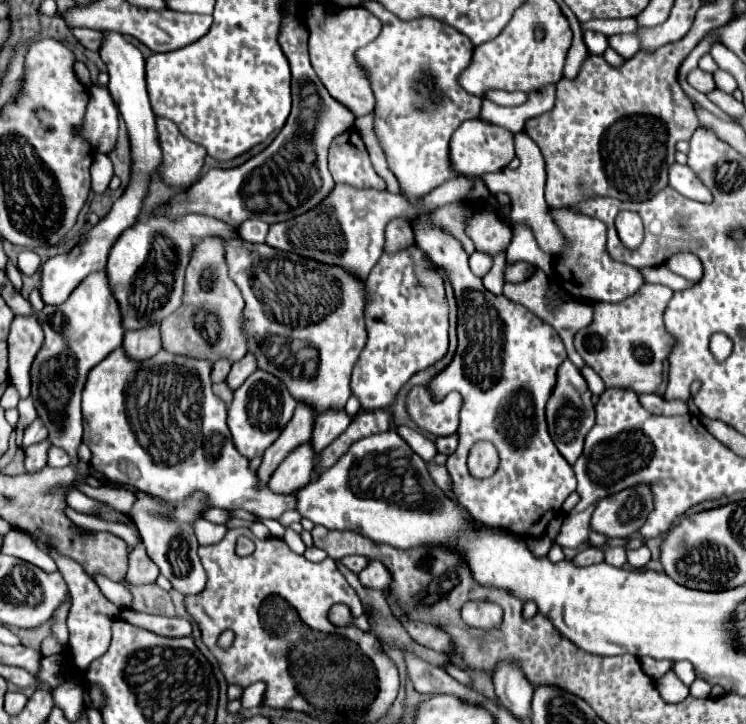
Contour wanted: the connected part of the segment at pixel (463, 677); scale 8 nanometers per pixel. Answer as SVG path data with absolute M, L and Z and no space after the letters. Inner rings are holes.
M452 663L444 665L444 671L448 671L448 673L450 673L450 677L454 677L458 683L464 683L464 685L468 685L468 683L470 683L470 675L468 675L466 671L458 669L458 667L456 667L456 665L452 665Z

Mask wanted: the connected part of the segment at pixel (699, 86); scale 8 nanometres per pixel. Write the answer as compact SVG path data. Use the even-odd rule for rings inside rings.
M698 67L688 73L686 81L688 81L696 91L700 91L700 93L710 93L712 89L716 89L716 83L714 83L714 79L712 79L712 73L706 73L706 71L698 69Z

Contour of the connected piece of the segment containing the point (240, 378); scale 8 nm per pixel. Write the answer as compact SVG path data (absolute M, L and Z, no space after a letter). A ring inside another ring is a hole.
M248 353L248 355L244 355L244 359L236 361L236 363L232 365L232 371L230 371L228 379L226 379L228 385L230 385L230 389L238 389L256 369L258 369L256 357L254 357L252 353Z

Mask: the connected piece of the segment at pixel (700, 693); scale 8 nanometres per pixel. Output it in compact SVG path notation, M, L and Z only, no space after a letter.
M696 679L692 685L690 685L690 695L692 697L708 697L712 691L712 685L704 679Z

